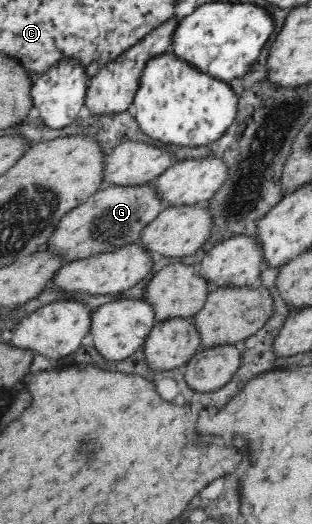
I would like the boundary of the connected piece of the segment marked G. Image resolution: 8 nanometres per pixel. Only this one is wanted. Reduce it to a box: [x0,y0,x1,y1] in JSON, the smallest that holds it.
[48,182,165,262]

